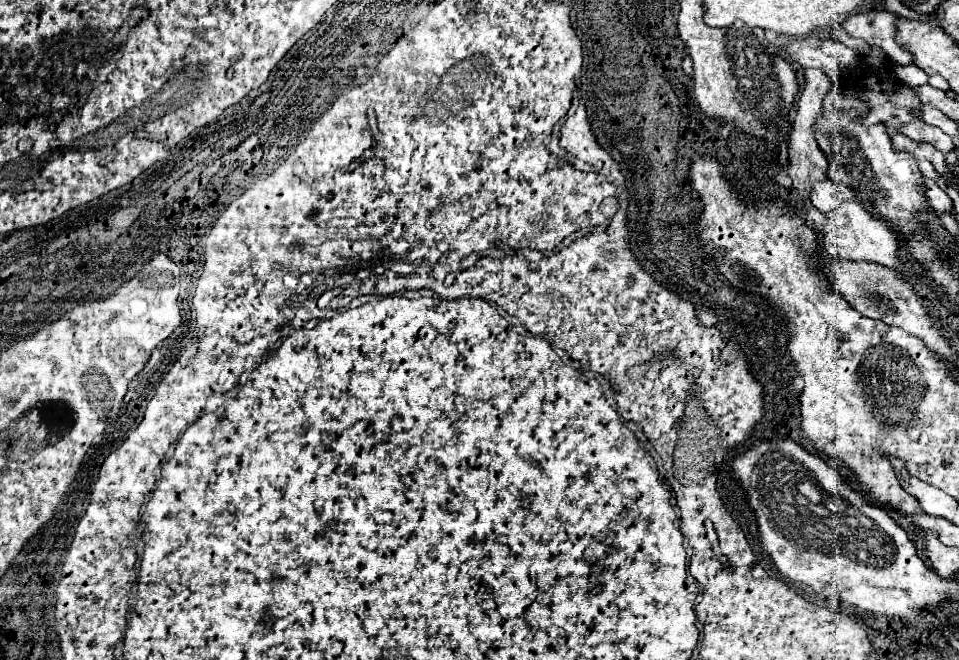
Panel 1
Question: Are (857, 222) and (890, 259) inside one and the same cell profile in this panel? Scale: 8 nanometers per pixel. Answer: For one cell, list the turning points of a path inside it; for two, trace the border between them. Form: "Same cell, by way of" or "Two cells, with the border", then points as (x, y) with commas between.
Same cell, by way of (871, 248)

